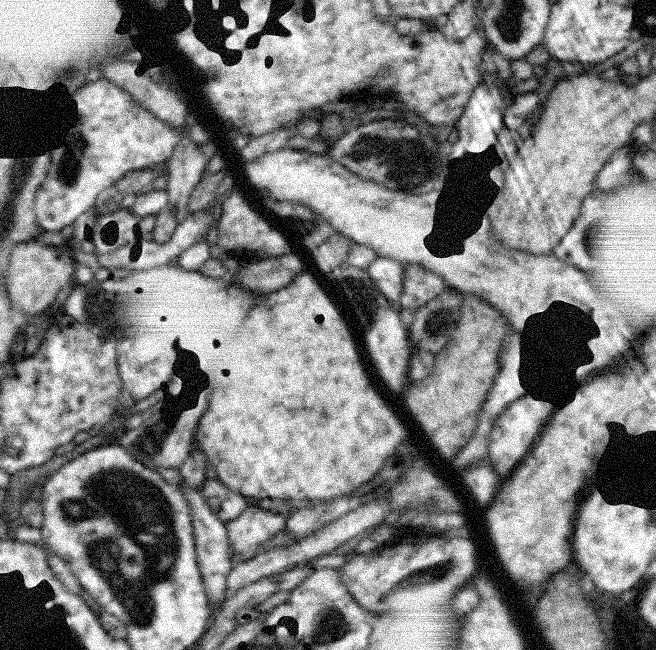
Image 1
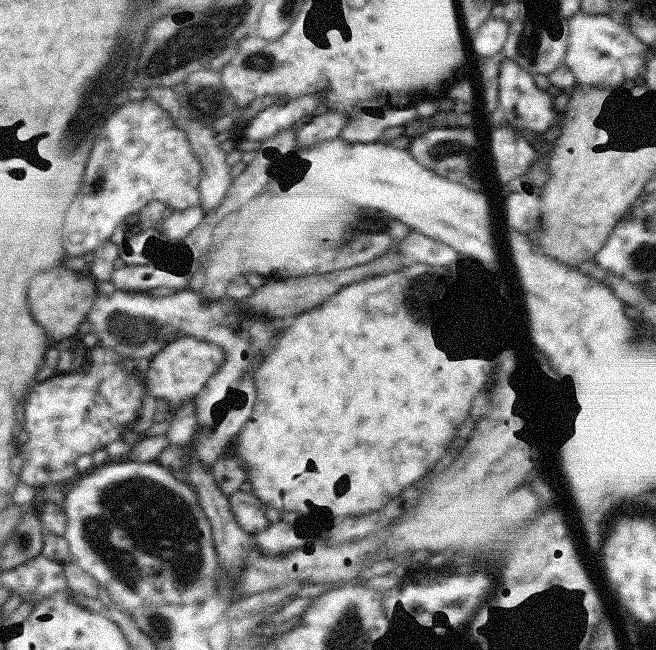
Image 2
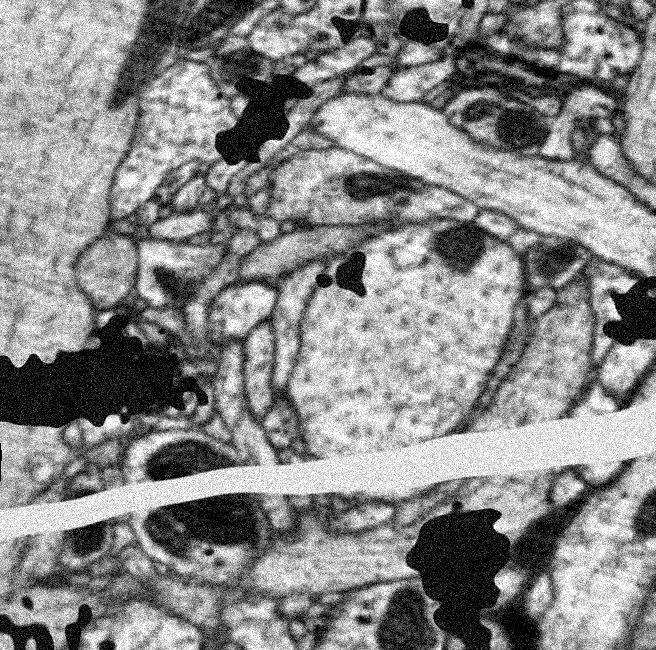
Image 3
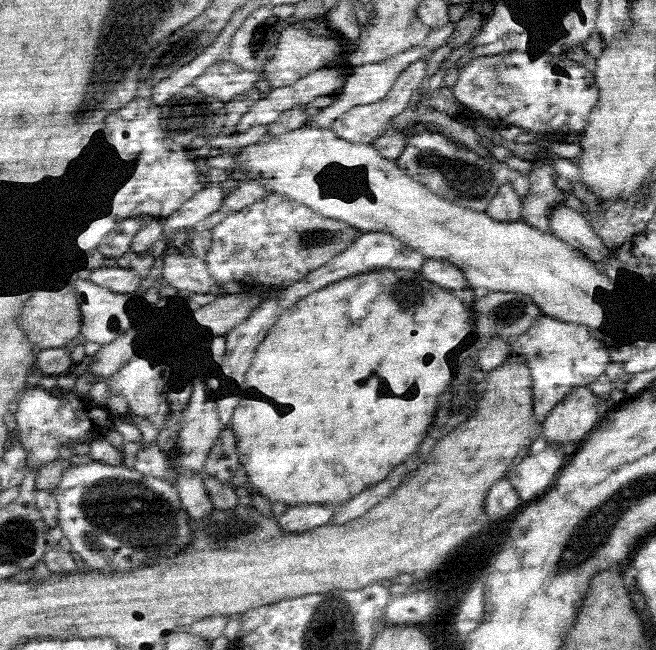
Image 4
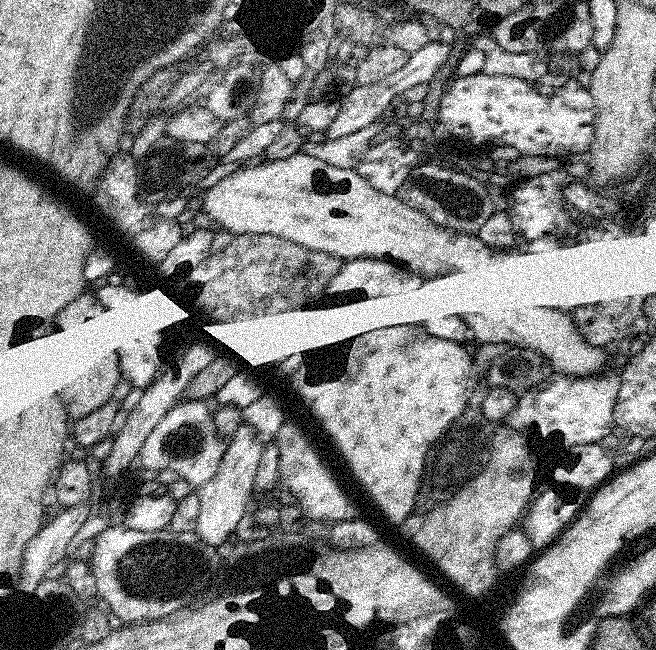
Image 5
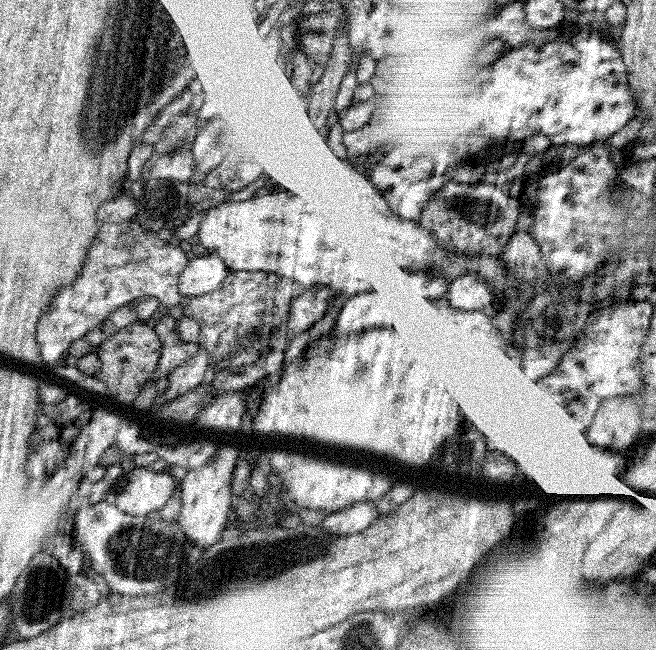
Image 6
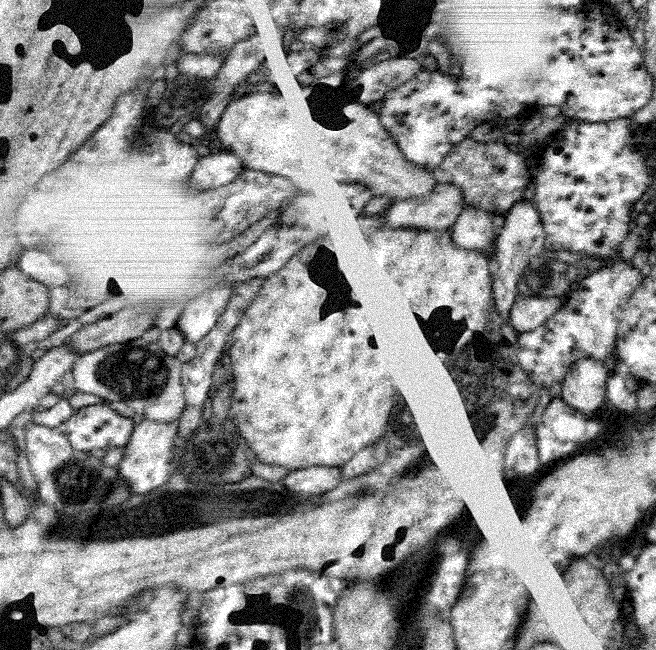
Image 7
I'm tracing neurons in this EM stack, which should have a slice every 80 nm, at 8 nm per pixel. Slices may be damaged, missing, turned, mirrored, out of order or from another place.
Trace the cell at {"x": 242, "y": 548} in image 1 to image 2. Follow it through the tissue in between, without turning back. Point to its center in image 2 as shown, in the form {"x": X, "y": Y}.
{"x": 278, "y": 539}

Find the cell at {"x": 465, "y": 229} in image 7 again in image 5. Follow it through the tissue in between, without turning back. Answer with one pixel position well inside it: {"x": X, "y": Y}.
{"x": 444, "y": 325}

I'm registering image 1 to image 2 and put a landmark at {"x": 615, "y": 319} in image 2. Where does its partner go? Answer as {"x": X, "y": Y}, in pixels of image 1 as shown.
{"x": 583, "y": 299}

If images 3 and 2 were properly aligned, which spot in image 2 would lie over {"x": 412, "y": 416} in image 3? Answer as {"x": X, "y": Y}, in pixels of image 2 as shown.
{"x": 372, "y": 461}

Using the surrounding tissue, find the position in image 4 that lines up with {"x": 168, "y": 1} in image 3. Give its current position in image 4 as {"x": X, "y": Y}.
{"x": 121, "y": 40}

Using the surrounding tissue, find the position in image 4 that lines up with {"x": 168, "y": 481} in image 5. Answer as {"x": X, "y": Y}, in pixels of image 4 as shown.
{"x": 129, "y": 426}

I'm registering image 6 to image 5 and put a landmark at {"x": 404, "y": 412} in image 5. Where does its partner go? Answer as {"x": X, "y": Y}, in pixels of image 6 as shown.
{"x": 399, "y": 434}

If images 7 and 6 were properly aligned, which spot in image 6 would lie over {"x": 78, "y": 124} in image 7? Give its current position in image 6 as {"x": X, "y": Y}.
{"x": 72, "y": 235}

